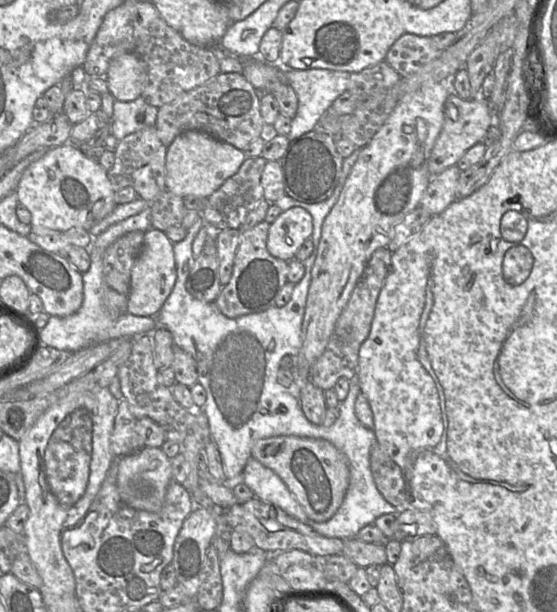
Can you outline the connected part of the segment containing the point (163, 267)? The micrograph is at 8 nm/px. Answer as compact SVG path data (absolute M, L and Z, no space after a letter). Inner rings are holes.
M150 228L144 234L142 251L131 270L127 312L142 317L155 317L169 297L177 278L173 243L165 232Z

